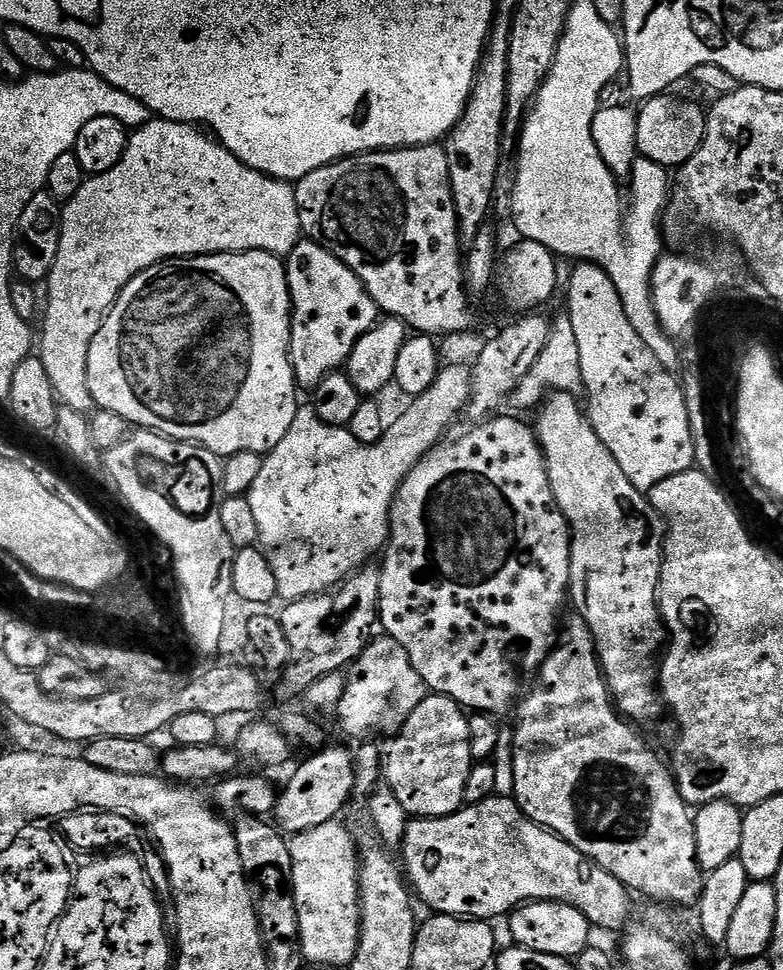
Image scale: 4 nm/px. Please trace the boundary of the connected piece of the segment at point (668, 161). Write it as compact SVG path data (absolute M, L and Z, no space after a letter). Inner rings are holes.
M676 94L654 96L643 101L636 121L638 122L637 153L649 164L660 164L669 170L679 169L700 149L706 134L708 117L705 109L699 108L692 100L683 100Z

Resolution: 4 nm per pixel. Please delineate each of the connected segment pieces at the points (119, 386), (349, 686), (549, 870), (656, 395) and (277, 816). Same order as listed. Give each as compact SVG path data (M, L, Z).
M213 252L210 256L189 256L187 258L177 258L167 262L161 262L150 266L142 274L138 274L131 280L128 285L120 291L120 296L116 299L116 305L108 311L108 315L104 317L102 326L98 330L98 334L94 334L94 342L90 342L90 354L88 355L88 381L90 382L90 394L92 395L93 405L97 409L105 408L114 414L122 414L122 418L128 420L129 425L135 426L140 430L150 432L158 432L161 436L169 436L171 440L183 440L185 444L199 444L206 450L210 450L215 456L227 458L234 454L242 454L243 452L259 452L267 454L271 452L274 446L278 446L278 442L282 442L282 438L286 438L286 430L290 430L290 426L294 422L294 414L298 407L296 401L296 392L298 393L298 385L294 378L294 370L292 369L292 359L288 351L290 350L290 334L292 333L292 296L288 292L288 269L285 261L281 257L274 256L270 252Z
M380 634L368 641L366 650L362 650L360 657L347 669L344 693L340 705L334 709L334 716L340 719L341 730L350 739L368 742L379 732L392 734L399 730L429 694L422 674L418 674L410 662L410 654L406 654L394 638Z
M511 795L491 796L477 804L461 807L459 812L449 816L409 819L408 829L404 831L403 848L402 868L411 891L418 897L419 903L421 900L426 907L432 908L428 910L441 916L492 922L495 916L507 917L529 902L553 900L555 904L574 906L574 910L583 914L593 929L623 933L629 927L633 899L630 889L614 878L614 874L602 870L602 866L588 860L586 854L570 846L570 842L555 836L541 824L535 824Z
M579 261L573 268L568 284L566 318L571 322L577 339L586 415L631 484L642 493L651 493L655 485L676 473L691 471L695 465L695 442L685 389L631 326L623 312L619 292L606 271L588 261Z
M325 746L313 751L309 760L304 760L296 768L296 773L288 780L288 785L282 788L276 802L274 813L274 823L281 832L285 834L297 834L306 830L314 830L314 826L322 826L326 822L337 819L340 811L348 804L348 799L353 799L356 787L354 778L356 777L356 762L351 751L344 748L331 748Z

